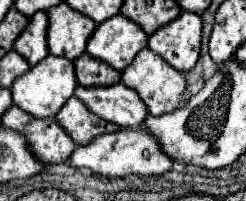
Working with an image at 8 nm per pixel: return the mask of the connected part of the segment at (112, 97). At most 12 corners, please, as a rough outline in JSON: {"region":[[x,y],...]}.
{"region":[[124,83],[78,87],[74,95],[100,119],[138,129],[140,95]]}

